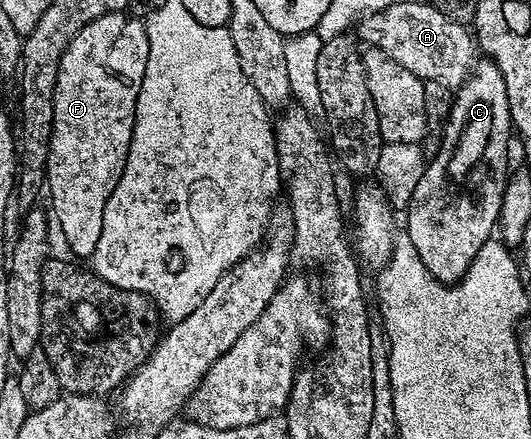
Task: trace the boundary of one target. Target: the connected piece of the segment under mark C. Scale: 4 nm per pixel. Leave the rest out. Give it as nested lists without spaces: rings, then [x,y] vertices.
[[[478,59],[468,80],[456,90],[452,98],[453,109],[450,110],[449,121],[445,124],[441,145],[438,146],[437,153],[426,163],[423,178],[419,178],[419,186],[415,186],[415,194],[411,194],[411,202],[407,207],[407,234],[411,238],[411,246],[415,246],[423,266],[427,266],[429,273],[440,284],[448,285],[455,284],[465,277],[471,262],[475,262],[475,254],[479,254],[483,242],[487,242],[498,227],[505,182],[511,175],[509,132],[511,136],[514,131],[507,102],[507,86],[503,82],[499,66],[492,60]]]

